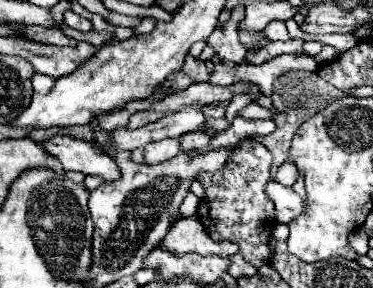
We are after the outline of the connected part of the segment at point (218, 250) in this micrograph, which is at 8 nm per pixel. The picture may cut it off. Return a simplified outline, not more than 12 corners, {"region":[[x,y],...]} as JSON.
{"region":[[198,217],[174,223],[162,247],[172,253],[232,257],[238,245],[212,241]]}

